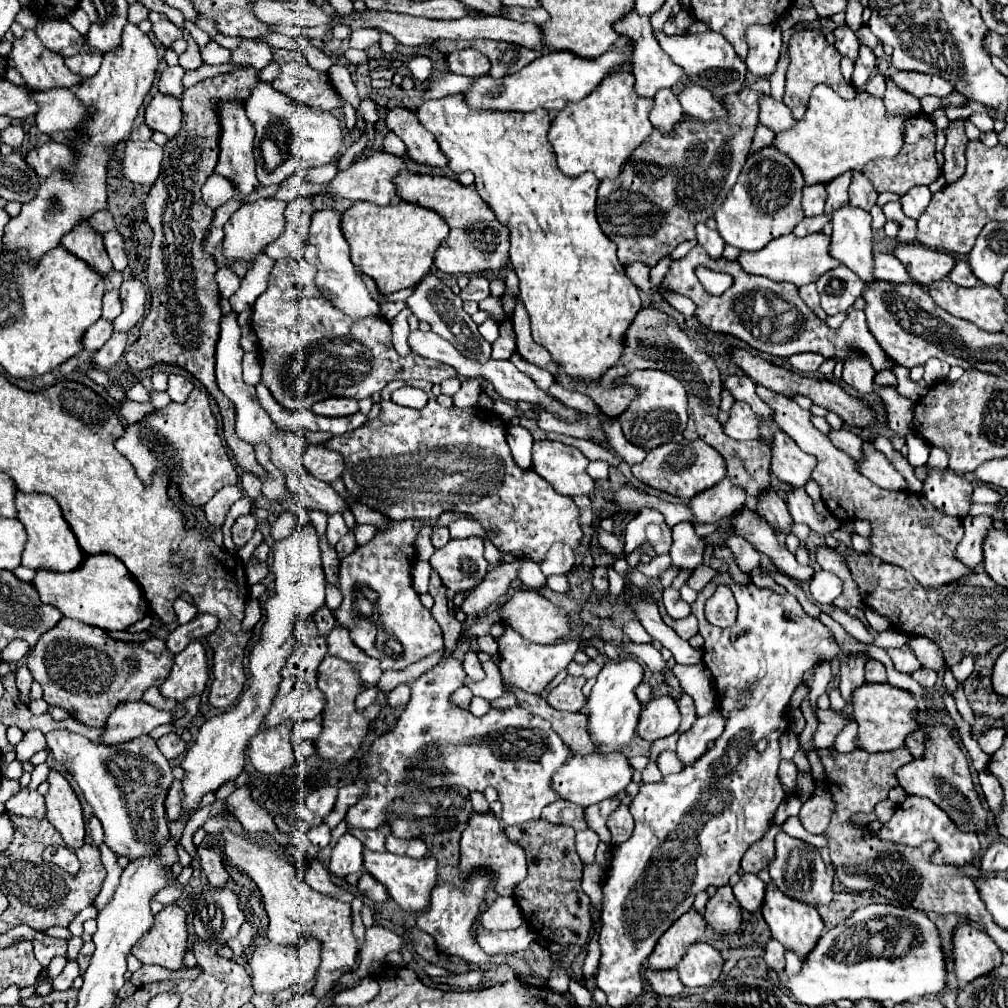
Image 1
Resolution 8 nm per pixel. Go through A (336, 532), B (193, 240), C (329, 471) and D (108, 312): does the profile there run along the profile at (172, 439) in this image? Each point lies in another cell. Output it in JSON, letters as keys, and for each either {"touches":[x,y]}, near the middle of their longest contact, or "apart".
{"A":"apart","B":{"touches":[232,457]},"C":"apart","D":"apart"}

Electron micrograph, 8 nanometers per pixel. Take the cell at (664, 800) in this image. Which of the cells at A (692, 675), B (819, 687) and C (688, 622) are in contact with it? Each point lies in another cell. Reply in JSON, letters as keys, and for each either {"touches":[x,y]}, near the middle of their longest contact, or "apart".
{"A":{"touches":[713,682]},"B":{"touches":[819,664]},"C":{"touches":[697,620]}}

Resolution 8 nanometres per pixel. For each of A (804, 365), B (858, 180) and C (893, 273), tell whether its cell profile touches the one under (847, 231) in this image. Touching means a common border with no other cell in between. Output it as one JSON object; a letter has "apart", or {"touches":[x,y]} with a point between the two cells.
{"A":"apart","B":{"touches":[859,206]},"C":{"touches":[872,268]}}

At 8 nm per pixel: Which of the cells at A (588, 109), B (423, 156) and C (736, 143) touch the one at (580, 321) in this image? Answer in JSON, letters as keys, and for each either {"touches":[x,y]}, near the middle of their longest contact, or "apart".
{"A":{"touches":[556,162]},"B":{"touches":[433,136]},"C":{"touches":[602,230]}}

